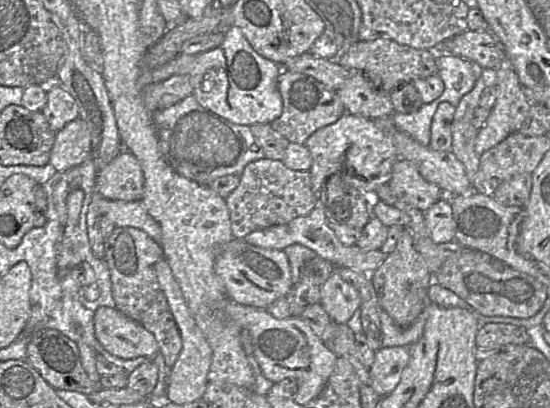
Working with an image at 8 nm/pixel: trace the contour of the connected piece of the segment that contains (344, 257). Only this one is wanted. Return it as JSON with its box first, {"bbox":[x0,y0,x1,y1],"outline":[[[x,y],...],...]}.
{"bbox":[243,204,387,275],"outline":[[[318,204],[307,215],[297,217],[285,224],[274,225],[253,231],[246,235],[243,240],[254,246],[276,250],[284,250],[284,248],[289,245],[300,244],[311,249],[318,256],[328,260],[336,267],[347,267],[356,272],[368,273],[368,275],[384,262],[387,253],[381,250],[365,252],[356,245],[343,245],[329,226],[329,217],[332,217],[329,206],[324,209],[323,204]]]}

